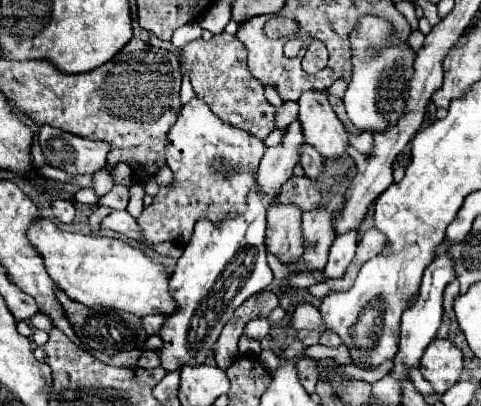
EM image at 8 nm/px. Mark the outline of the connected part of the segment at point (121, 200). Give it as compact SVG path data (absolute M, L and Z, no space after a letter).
M115 185L105 197L101 197L101 205L107 205L111 209L125 209L129 201L129 189L123 185Z

